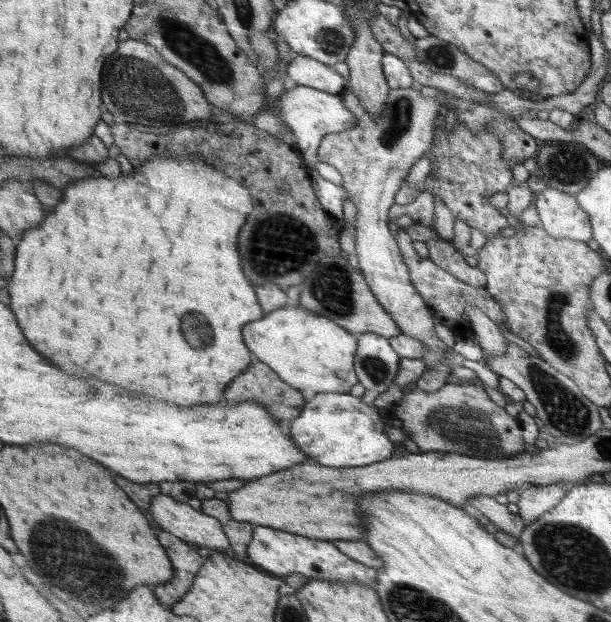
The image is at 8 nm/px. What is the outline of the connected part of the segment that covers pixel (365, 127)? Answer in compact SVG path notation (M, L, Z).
M419 86L391 90L388 94L386 105L378 117L368 113L368 110L361 104L354 92L345 90L341 97L343 98L344 105L356 115L356 125L350 129L326 135L320 142L317 158L323 163L333 166L341 173L343 179L341 185L347 190L349 199L357 207L355 229L356 255L359 260L360 271L365 277L367 286L371 287L377 302L380 302L381 306L396 319L400 331L407 336L420 340L426 346L425 354L423 354L423 358L420 358L420 360L425 363L425 367L429 371L429 369L433 369L435 365L439 365L443 361L448 346L437 337L434 329L435 319L431 309L422 298L420 291L414 286L410 278L408 265L404 261L405 255L400 250L396 237L389 233L388 227L390 222L388 217L389 208L396 203L395 196L398 190L400 190L402 182L408 176L411 167L431 149L435 130L434 122L438 114L443 113L441 98L422 97L419 91L417 91Z

